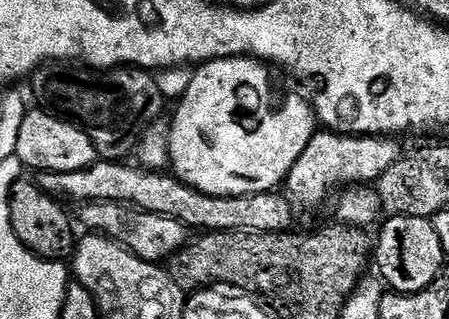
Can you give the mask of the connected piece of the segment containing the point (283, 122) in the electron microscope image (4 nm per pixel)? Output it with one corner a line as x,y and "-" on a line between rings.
227,56
221,60
206,60
193,71
196,73
193,74
192,81
189,82
188,89
185,90
184,97
181,98
180,105
177,106
176,113
172,116
172,128
167,129
168,163
171,175
175,176
177,180
211,196
253,196
259,192
279,189
287,181
294,162
298,162
298,158
302,156
302,150
306,150
310,138
318,131
316,109
305,97
304,100
300,96
280,97
264,68
267,67
251,56

